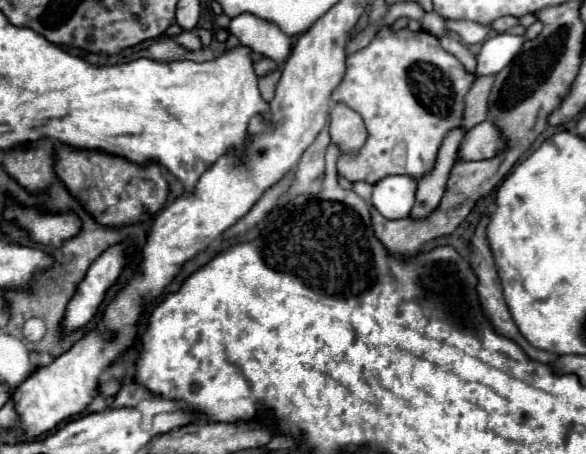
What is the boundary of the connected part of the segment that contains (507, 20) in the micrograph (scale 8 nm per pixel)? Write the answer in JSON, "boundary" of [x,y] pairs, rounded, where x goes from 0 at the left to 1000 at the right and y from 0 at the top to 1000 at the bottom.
{"boundary":[[[855,37],[855,42],[848,42],[848,46],[838,51],[838,64],[848,68],[848,73],[862,73],[862,68],[869,68],[879,55],[882,55],[879,37]]]}

